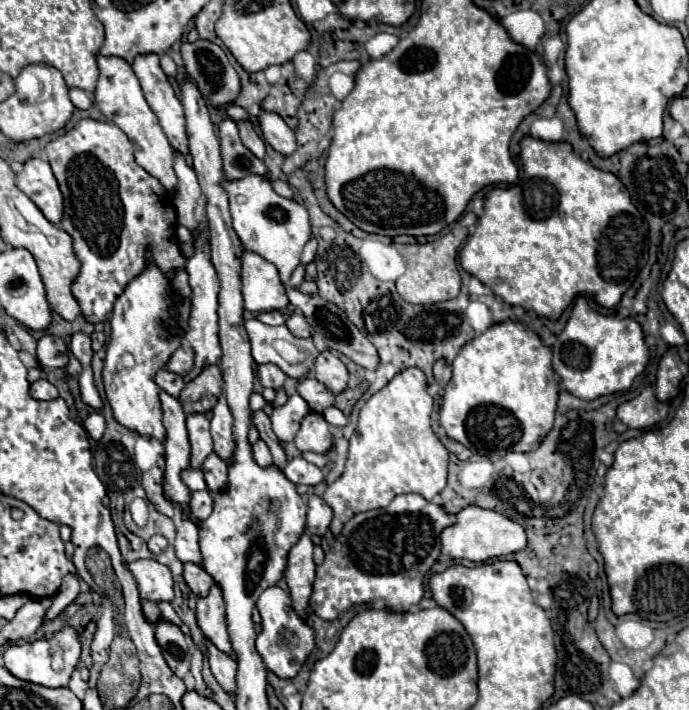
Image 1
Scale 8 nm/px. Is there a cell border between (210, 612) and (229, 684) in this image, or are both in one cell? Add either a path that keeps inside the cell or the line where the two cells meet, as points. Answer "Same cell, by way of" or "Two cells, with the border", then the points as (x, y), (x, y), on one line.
Two cells, with the border (204, 637), (211, 640), (215, 646), (218, 646), (219, 650), (236, 659)

